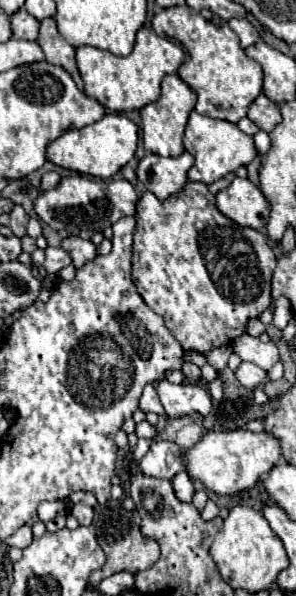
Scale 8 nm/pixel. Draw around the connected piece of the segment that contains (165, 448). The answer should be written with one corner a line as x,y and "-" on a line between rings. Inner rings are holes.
156,439
150,445
150,451
142,457
140,469
150,477
172,479
178,471
184,469
184,455
174,441

